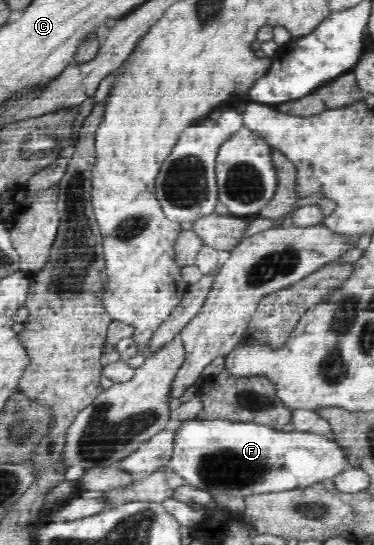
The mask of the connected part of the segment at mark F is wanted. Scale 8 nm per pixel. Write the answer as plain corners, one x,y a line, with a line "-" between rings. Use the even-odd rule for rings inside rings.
218,418
182,420
182,424
175,432
173,454
169,464
178,476
198,490
208,492
212,496
233,496
243,499
250,493
284,492
306,488
316,481
332,479
344,468
350,468
348,449
337,442
334,444
330,436
298,431
286,433
263,424

